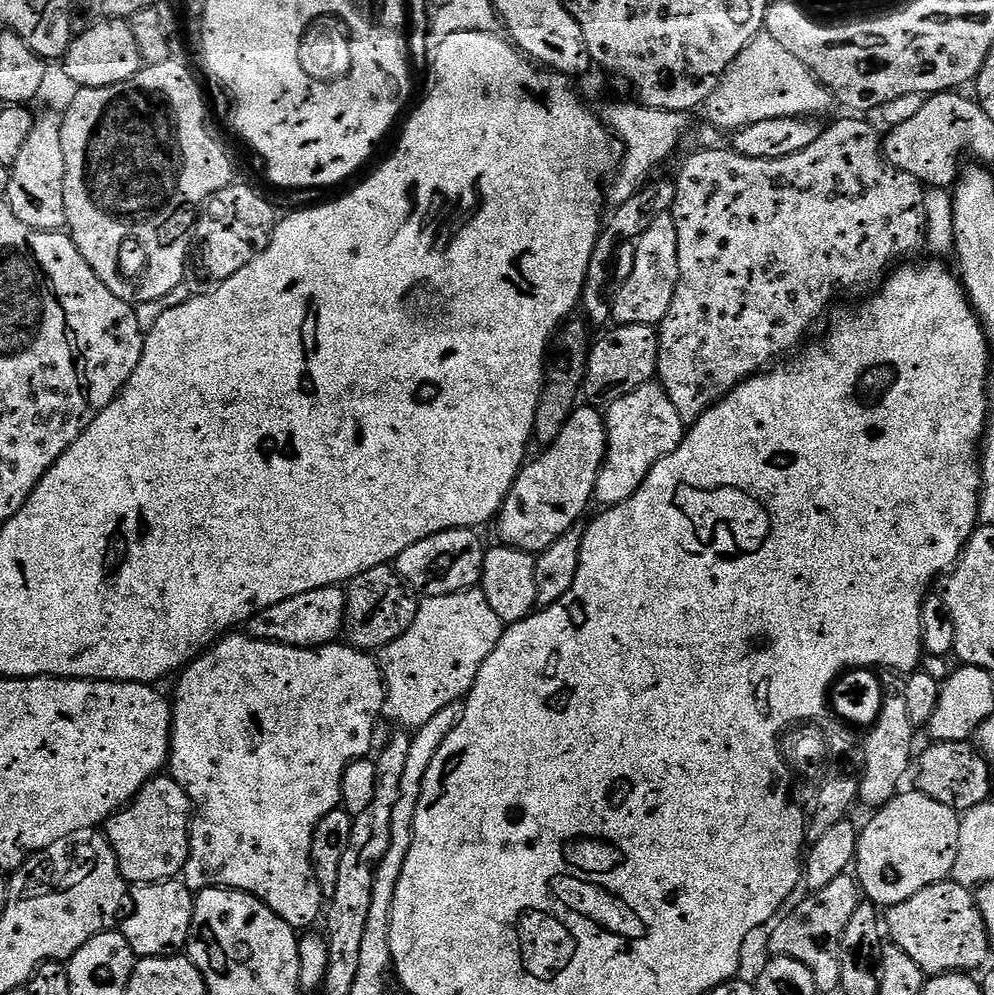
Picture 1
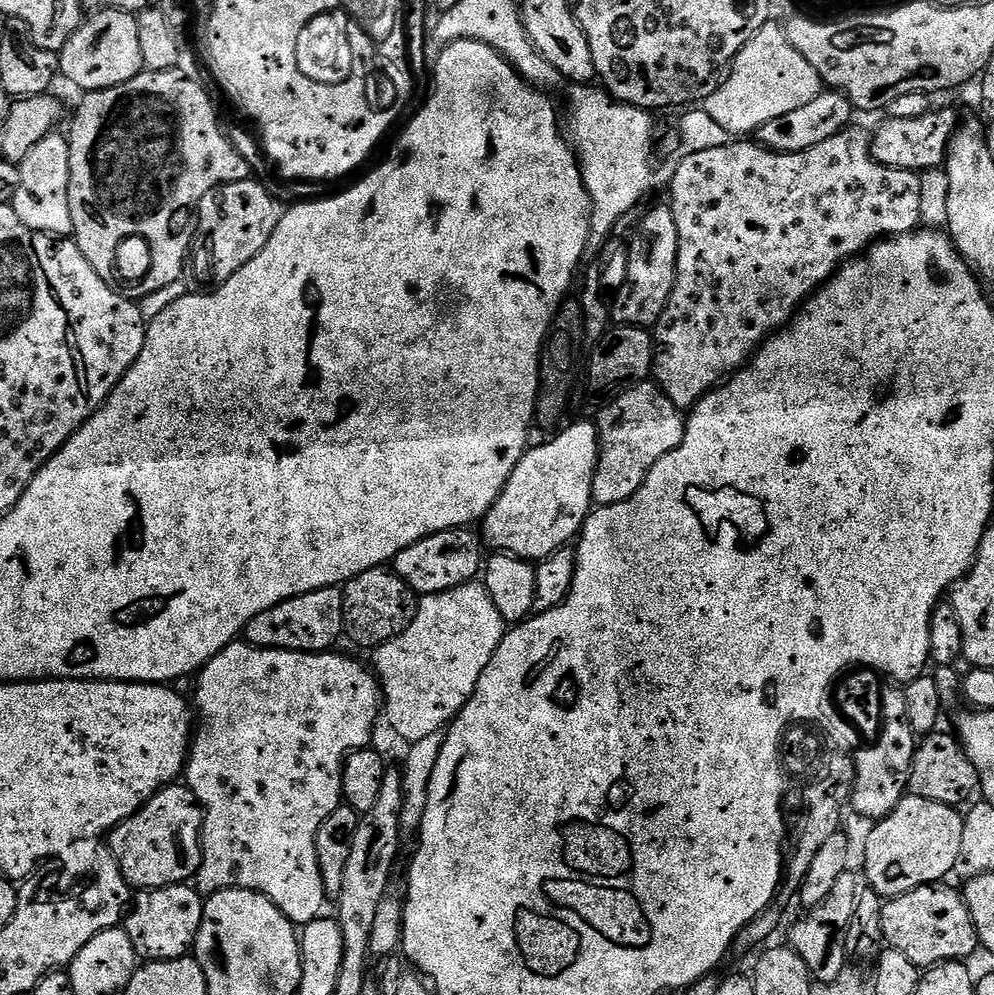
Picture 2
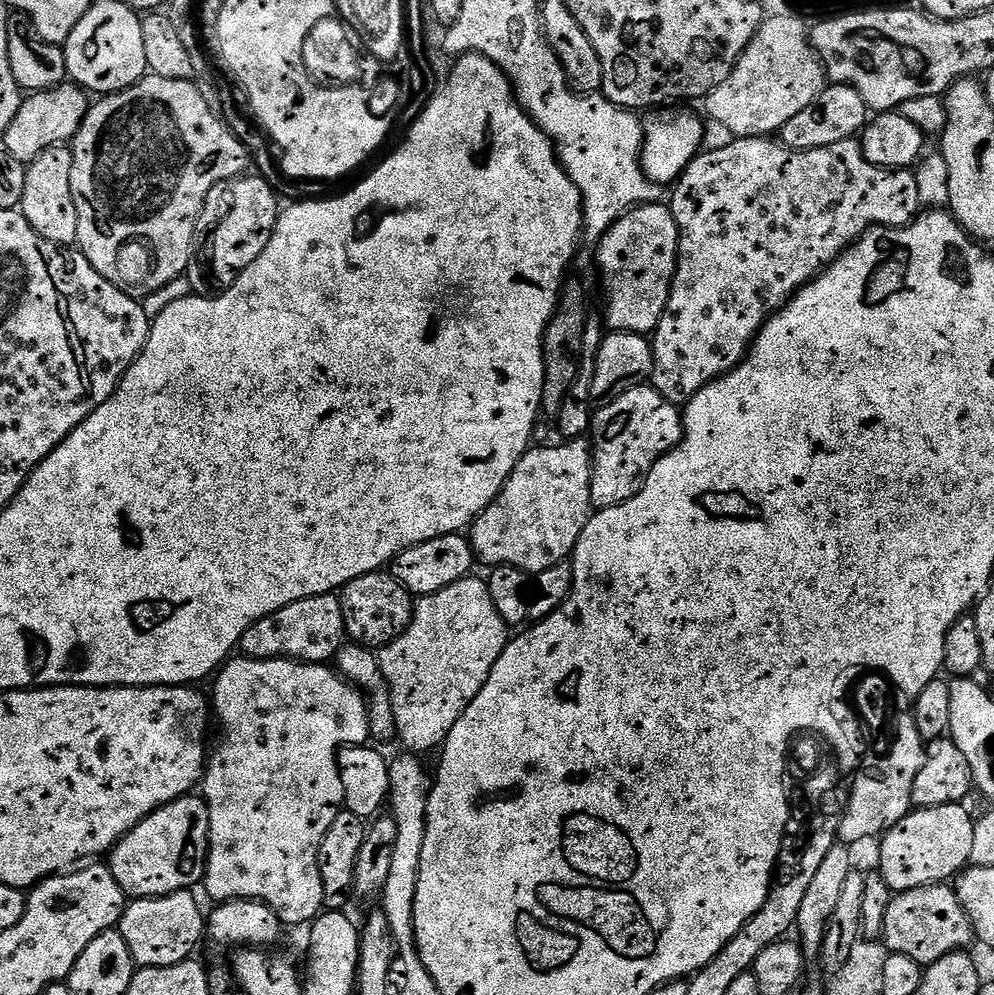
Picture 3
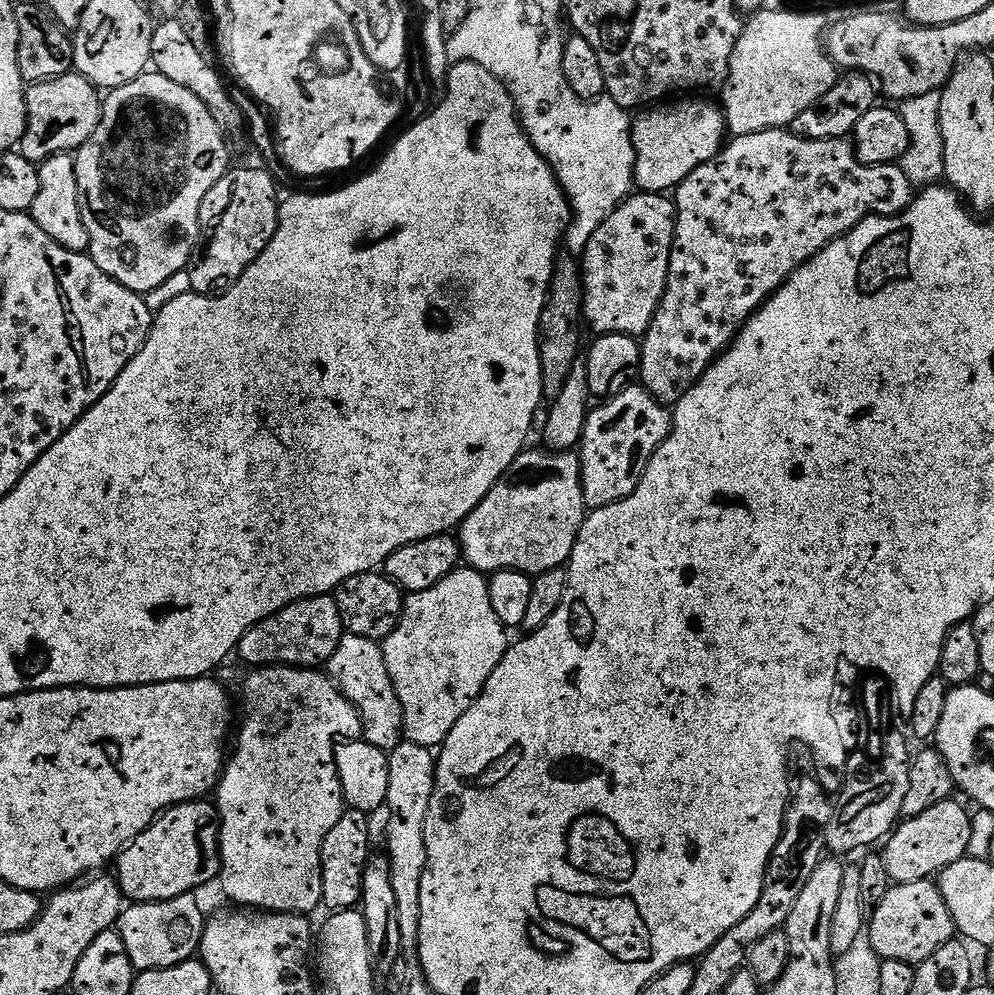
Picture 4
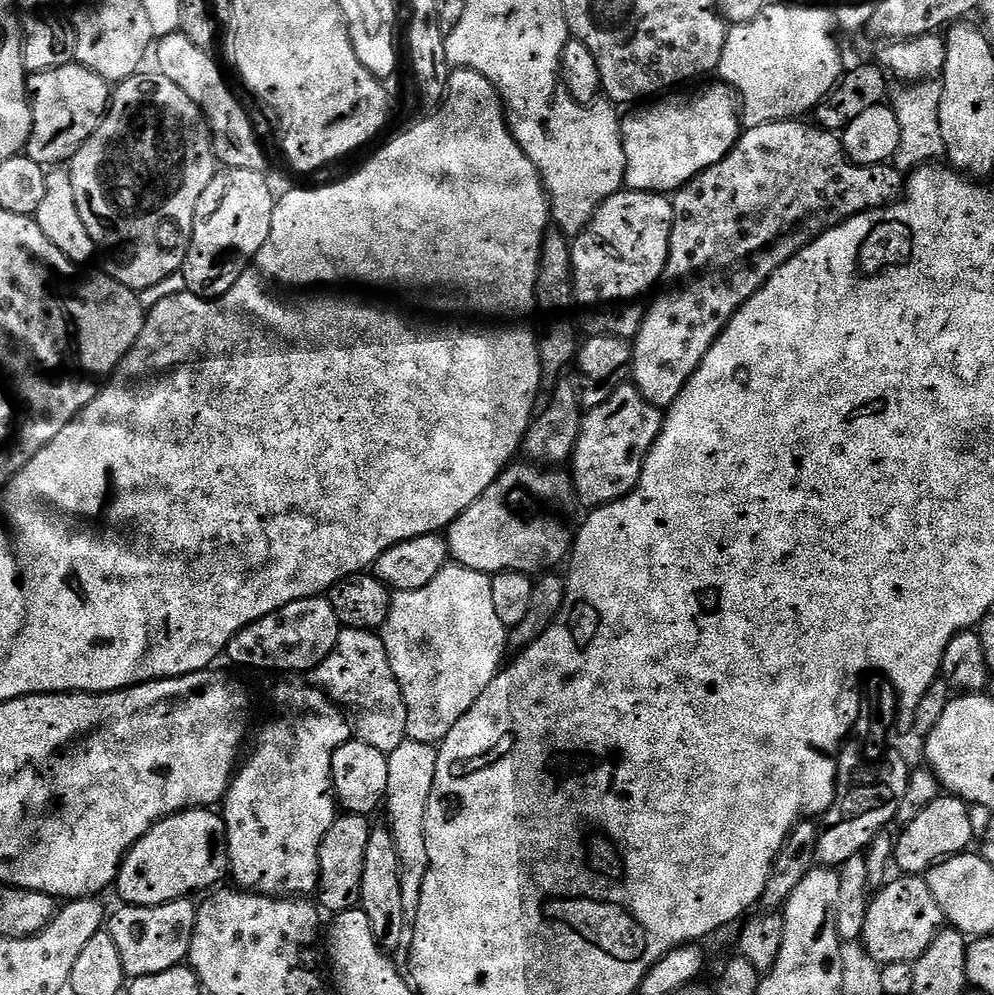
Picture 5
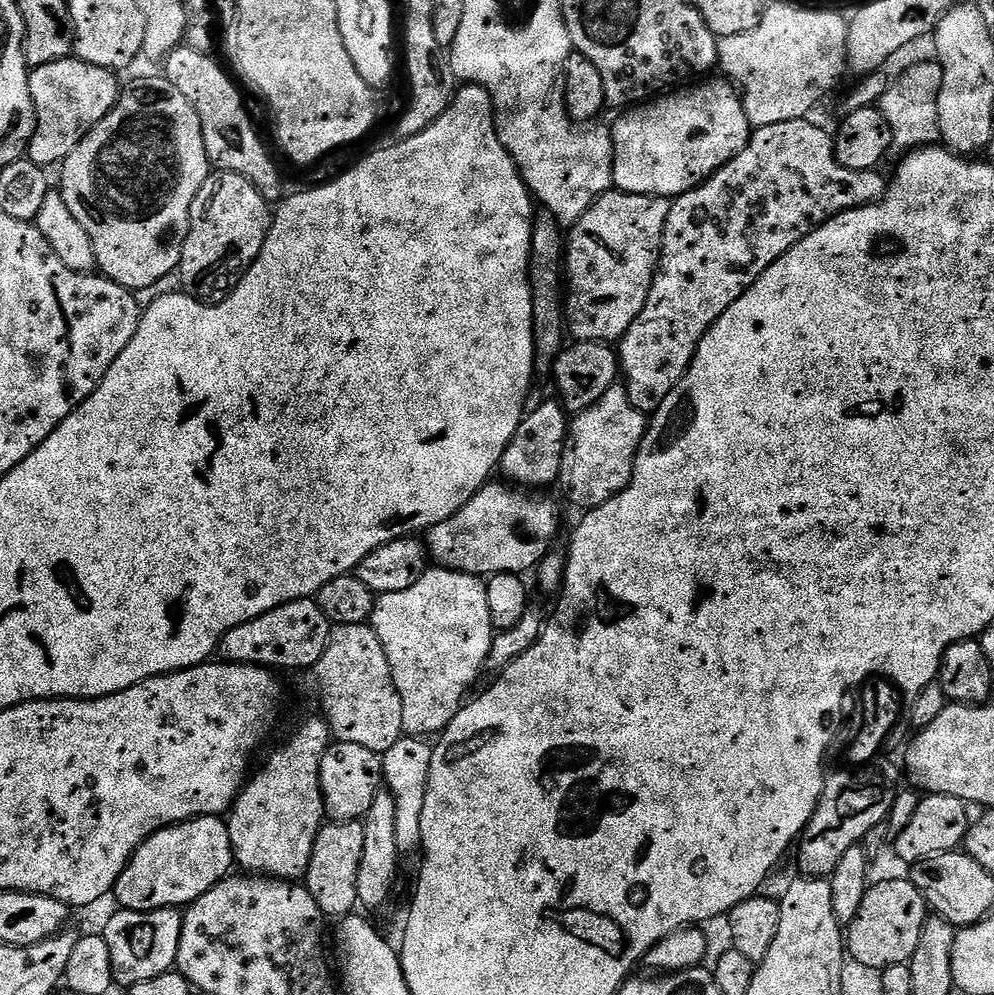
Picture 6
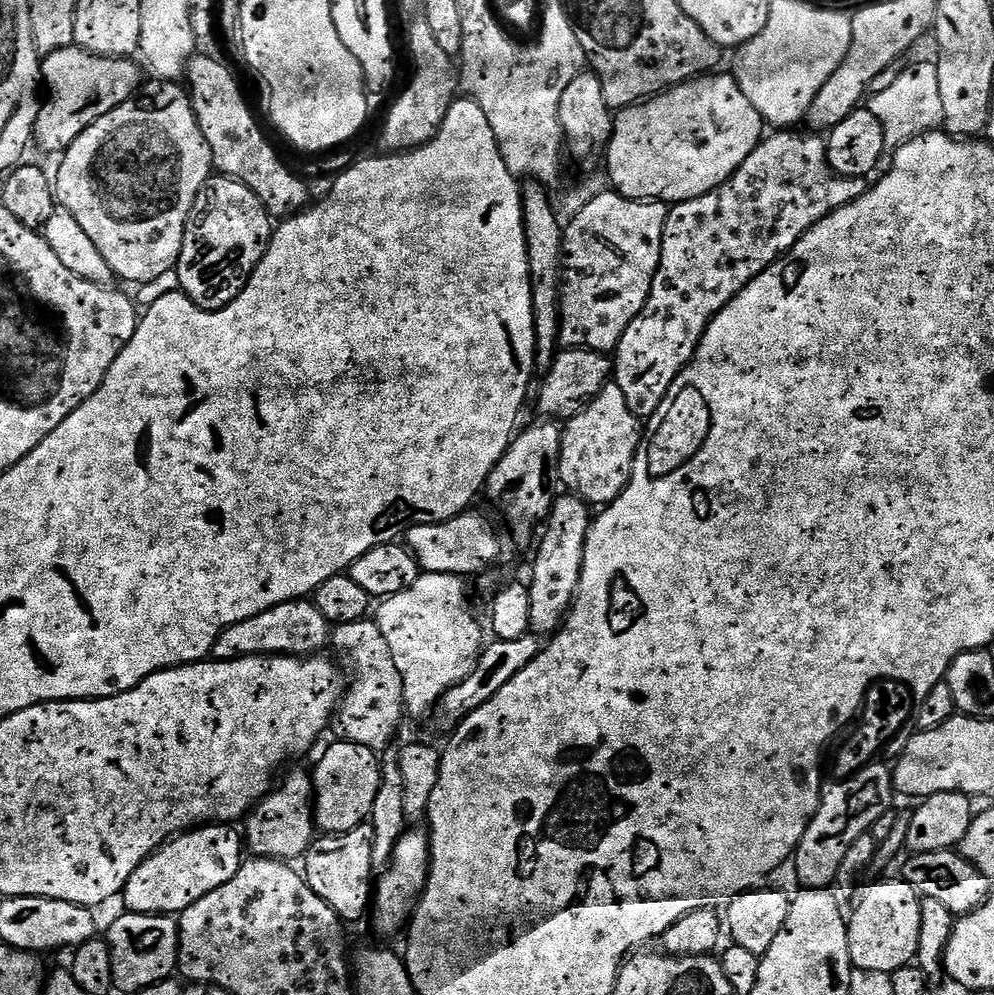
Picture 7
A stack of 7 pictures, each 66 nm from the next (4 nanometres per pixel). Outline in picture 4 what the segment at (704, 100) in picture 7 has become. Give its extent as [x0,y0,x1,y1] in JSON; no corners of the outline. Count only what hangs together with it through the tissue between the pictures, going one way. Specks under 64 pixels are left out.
[632,98,726,194]

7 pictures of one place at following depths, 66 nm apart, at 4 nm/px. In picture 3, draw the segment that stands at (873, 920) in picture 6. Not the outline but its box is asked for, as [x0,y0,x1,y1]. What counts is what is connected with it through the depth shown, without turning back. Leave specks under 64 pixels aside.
[882,883,973,966]

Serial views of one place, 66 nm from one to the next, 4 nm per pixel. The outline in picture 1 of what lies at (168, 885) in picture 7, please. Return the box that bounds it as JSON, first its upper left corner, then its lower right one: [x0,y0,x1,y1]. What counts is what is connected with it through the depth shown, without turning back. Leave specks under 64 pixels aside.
[106,774,194,885]

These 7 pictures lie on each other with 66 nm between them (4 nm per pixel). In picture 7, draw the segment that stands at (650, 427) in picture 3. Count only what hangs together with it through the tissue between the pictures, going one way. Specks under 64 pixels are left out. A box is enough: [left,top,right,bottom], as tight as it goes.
[559,382,642,506]

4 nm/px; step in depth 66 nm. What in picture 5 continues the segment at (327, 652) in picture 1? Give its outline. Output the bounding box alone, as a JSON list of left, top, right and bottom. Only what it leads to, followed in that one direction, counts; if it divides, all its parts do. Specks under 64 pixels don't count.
[222,678,353,898]

